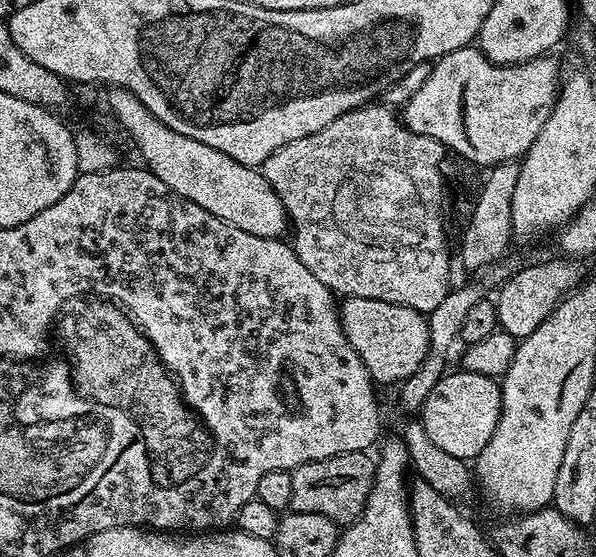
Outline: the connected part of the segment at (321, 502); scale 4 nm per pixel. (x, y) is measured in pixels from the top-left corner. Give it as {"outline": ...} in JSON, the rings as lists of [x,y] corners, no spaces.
{"outline":[[[354,451],[295,468],[291,472],[293,497],[290,510],[321,513],[321,517],[329,517],[329,521],[340,525],[355,522],[366,508],[366,499],[374,483],[375,465],[376,460],[368,452]]]}

